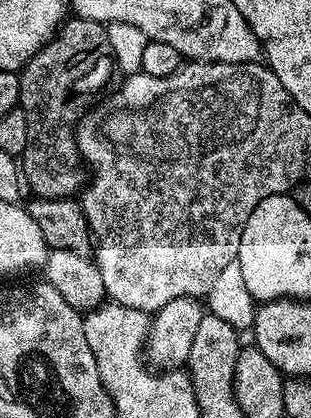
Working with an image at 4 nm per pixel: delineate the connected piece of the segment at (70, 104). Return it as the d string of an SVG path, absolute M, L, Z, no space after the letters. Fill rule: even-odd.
M70 17L19 73L19 108L27 116L27 148L19 159L20 177L30 195L72 199L83 186L75 127L81 115L94 105L109 77L115 74L108 29L95 20Z

